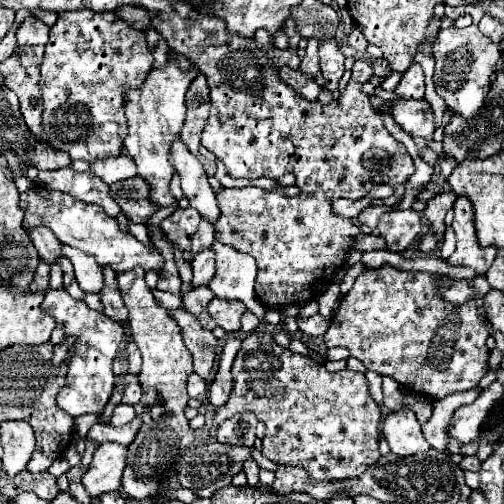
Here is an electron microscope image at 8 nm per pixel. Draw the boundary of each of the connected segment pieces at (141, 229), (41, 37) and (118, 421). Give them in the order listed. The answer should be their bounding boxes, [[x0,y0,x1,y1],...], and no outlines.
[[130,223,152,245],[16,17,50,47],[110,403,136,427]]

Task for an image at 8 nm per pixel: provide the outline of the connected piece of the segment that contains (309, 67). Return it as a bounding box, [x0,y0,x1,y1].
[300,39,320,79]

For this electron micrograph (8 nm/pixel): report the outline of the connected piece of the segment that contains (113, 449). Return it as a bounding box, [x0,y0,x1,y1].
[82,443,126,497]

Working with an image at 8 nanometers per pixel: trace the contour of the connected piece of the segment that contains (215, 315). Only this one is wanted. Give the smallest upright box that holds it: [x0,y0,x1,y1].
[208,297,244,333]

